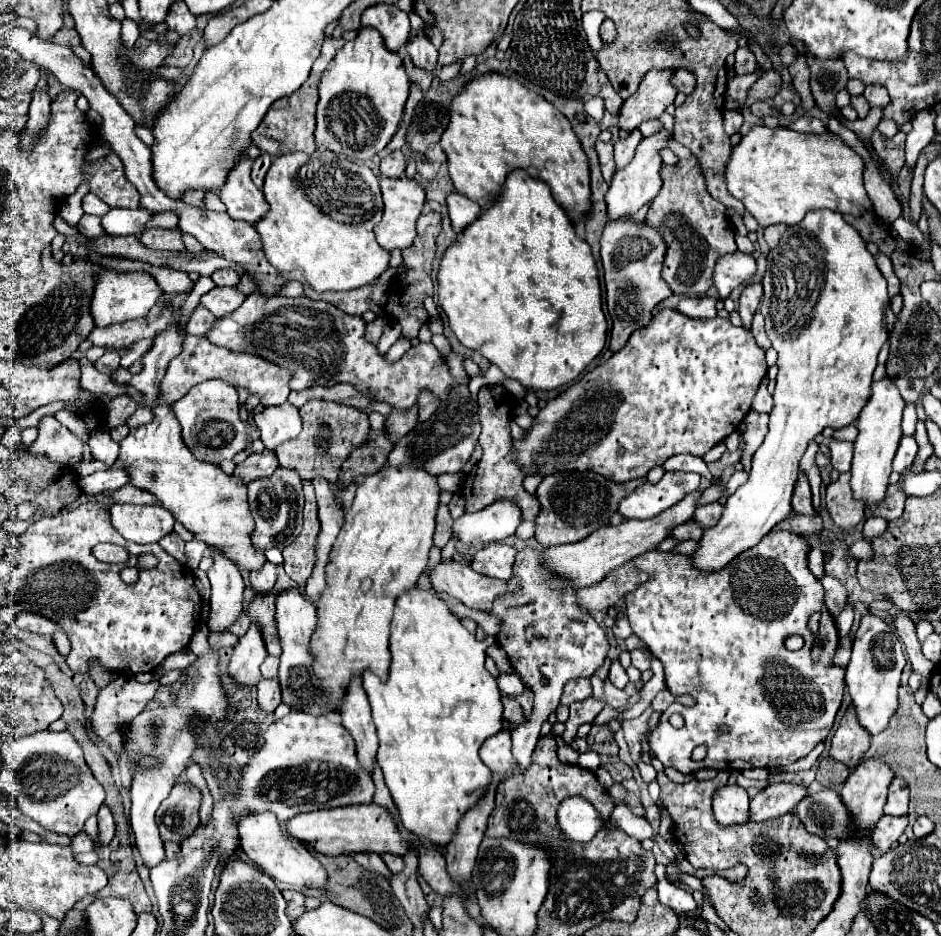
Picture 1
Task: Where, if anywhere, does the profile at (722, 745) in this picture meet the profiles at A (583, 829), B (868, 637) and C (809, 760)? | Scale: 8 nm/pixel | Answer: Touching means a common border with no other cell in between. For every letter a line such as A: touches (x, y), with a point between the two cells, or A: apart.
A: apart
B: touches (844, 677)
C: touches (800, 757)

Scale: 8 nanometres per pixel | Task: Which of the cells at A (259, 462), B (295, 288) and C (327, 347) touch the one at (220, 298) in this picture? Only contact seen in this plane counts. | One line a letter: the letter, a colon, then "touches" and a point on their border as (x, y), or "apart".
A: apart
B: apart
C: touches (234, 309)

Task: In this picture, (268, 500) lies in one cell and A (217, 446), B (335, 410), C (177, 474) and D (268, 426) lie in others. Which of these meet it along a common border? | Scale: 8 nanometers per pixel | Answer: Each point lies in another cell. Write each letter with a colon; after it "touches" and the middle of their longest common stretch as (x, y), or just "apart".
A: apart
B: touches (292, 469)
C: touches (252, 520)
D: apart

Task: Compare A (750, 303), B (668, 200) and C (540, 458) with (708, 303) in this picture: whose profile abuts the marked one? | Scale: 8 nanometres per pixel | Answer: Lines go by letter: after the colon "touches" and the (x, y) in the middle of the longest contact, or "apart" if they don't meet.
A: apart
B: touches (693, 295)
C: touches (692, 317)

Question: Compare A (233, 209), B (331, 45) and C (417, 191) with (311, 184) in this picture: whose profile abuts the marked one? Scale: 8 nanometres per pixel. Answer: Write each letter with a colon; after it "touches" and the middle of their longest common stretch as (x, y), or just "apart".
A: touches (266, 211)
B: touches (297, 151)
C: touches (380, 219)

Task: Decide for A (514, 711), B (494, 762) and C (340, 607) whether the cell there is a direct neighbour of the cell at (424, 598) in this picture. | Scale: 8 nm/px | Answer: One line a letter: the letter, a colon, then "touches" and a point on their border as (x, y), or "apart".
A: touches (502, 704)
B: touches (479, 754)
C: touches (381, 679)

